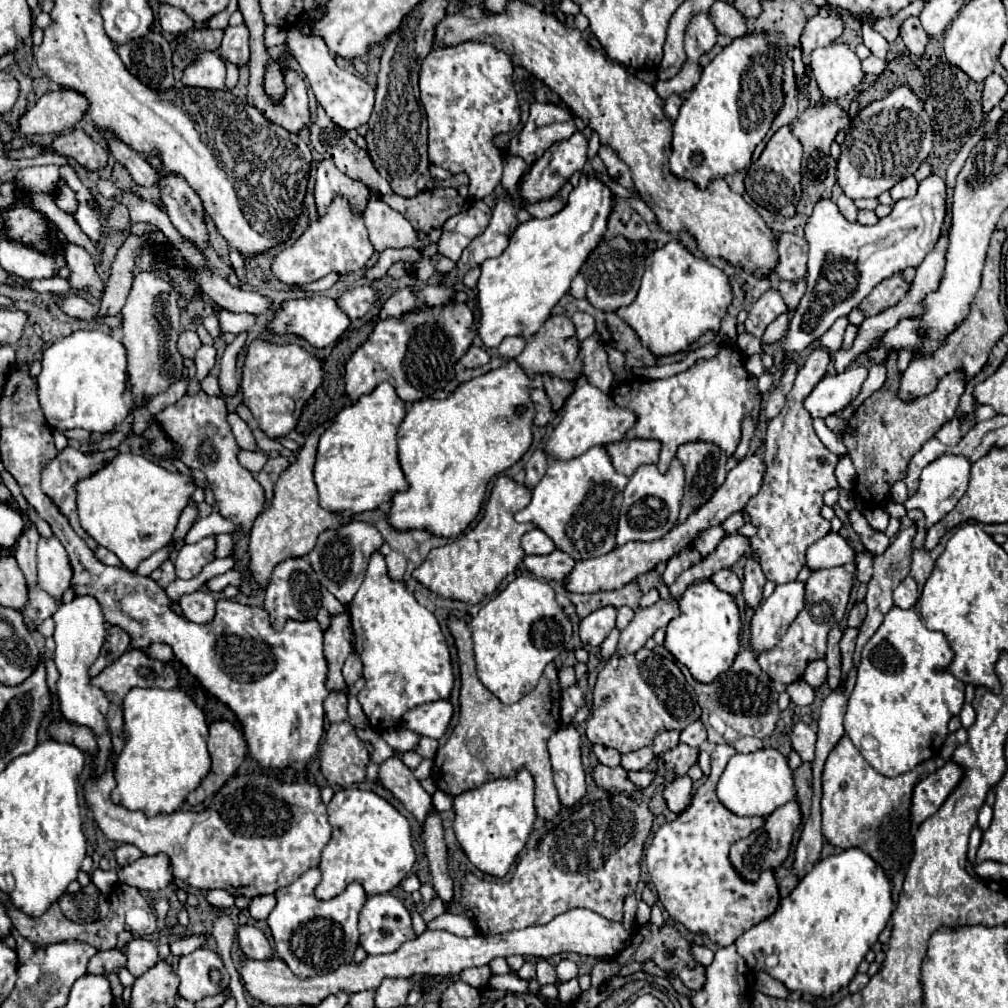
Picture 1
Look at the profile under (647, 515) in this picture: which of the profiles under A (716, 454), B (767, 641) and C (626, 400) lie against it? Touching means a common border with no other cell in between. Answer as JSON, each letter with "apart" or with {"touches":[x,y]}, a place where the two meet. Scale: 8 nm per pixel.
{"A":{"touches":[683,486]},"B":"apart","C":{"touches":[667,467]}}

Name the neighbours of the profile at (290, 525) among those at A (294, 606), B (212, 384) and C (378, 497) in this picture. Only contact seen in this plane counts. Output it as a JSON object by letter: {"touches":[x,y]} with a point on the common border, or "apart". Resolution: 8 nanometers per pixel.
{"A":{"touches":[281,561]},"B":"apart","C":{"touches":[313,474]}}

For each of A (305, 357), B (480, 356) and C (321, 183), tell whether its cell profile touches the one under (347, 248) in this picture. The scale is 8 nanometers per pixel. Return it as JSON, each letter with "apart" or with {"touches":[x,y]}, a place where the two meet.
{"A":"apart","B":"apart","C":{"touches":[344,197]}}

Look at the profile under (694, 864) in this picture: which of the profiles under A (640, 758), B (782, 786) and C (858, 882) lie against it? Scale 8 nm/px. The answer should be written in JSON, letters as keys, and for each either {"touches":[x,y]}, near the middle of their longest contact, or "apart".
{"A":"apart","B":{"touches":[724,804]},"C":{"touches":[759,921]}}

